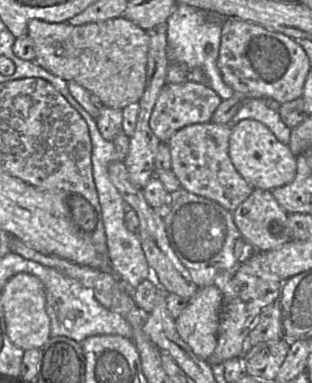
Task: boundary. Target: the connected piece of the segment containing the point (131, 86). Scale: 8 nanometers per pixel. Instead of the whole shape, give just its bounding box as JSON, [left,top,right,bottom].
[27,16,148,110]

